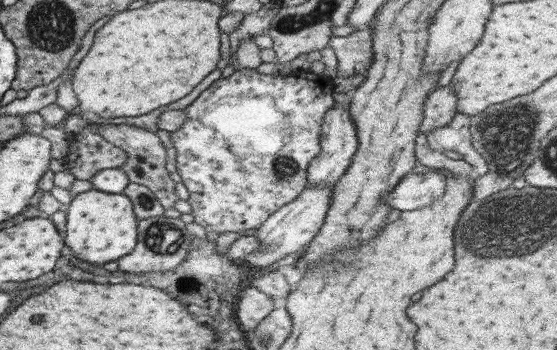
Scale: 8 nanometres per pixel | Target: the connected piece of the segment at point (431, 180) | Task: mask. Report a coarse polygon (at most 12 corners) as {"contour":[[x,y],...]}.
{"contour":[[443,169],[408,172],[385,205],[401,212],[429,206],[442,194]]}

